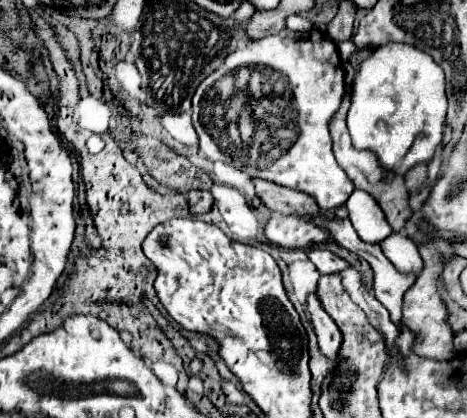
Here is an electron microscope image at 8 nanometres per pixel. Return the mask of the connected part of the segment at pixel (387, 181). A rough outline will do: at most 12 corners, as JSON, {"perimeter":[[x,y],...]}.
{"perimeter":[[346,114],[330,122],[334,156],[354,186],[384,210],[394,232],[412,214],[404,178],[384,174],[372,152],[352,146]]}

